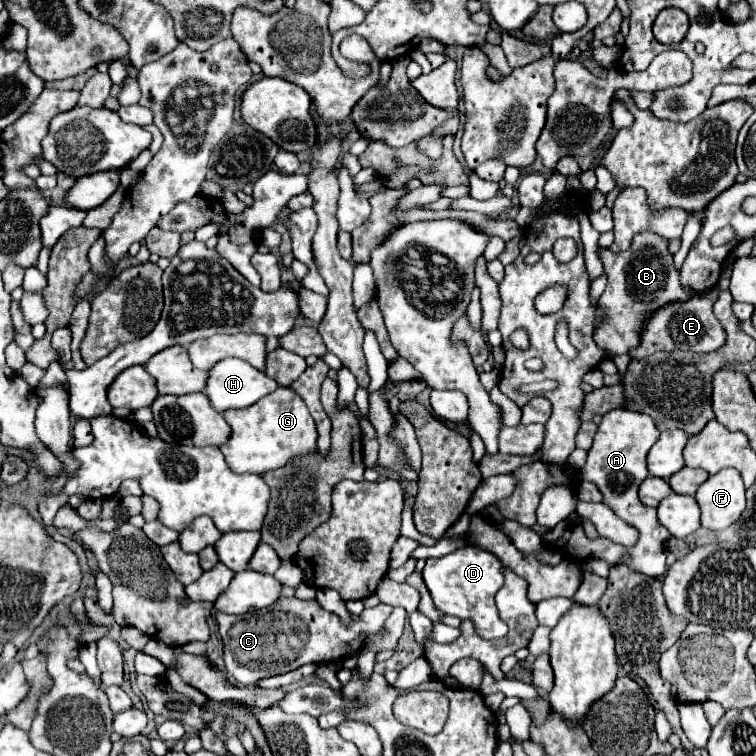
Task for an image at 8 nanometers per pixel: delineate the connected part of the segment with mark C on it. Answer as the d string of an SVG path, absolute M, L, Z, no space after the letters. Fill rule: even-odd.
M281 597L271 607L247 611L243 615L215 613L215 619L219 623L223 661L231 681L239 687L251 687L257 685L259 679L289 673L305 663L331 663L357 653L373 633L383 629L391 609L391 605L379 603L373 609L365 609L349 627L345 627L337 615L323 611L317 601Z

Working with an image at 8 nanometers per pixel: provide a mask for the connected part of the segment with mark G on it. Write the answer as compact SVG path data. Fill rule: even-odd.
M277 387L267 399L255 403L255 407L225 411L223 417L231 427L231 437L223 447L225 461L235 473L265 473L285 465L295 455L305 455L317 447L315 423L307 405L289 387Z

